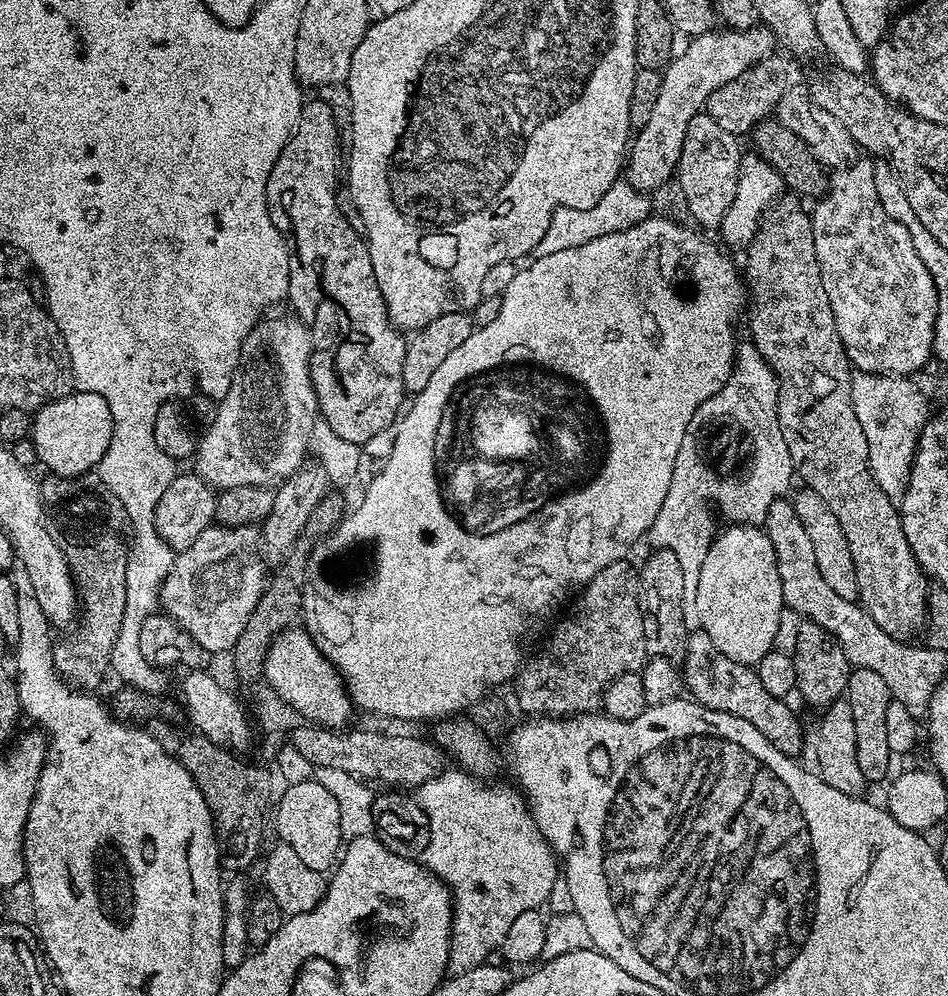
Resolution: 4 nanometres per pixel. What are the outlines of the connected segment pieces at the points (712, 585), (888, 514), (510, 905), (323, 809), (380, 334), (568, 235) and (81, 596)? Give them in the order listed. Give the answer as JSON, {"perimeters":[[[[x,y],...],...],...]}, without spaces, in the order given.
{"perimeters":[[[[728,526],[723,529],[713,540],[710,550],[706,554],[705,560],[702,562],[702,570],[694,578],[696,584],[696,612],[700,615],[699,627],[706,634],[710,634],[710,642],[714,642],[714,646],[722,654],[726,654],[726,658],[734,658],[734,662],[754,666],[758,661],[766,655],[767,652],[773,651],[776,643],[776,635],[778,634],[778,626],[782,622],[782,613],[785,611],[786,605],[784,595],[782,594],[782,582],[778,574],[778,566],[776,565],[776,551],[770,542],[768,533],[760,526]]],[[[777,199],[776,203],[764,213],[763,220],[760,221],[760,228],[756,232],[756,237],[752,239],[752,243],[746,249],[748,261],[742,264],[742,272],[746,277],[746,288],[750,293],[750,308],[752,304],[752,336],[751,343],[755,344],[758,354],[762,354],[762,358],[766,358],[766,362],[772,367],[772,373],[778,377],[778,391],[776,394],[776,413],[778,414],[778,422],[782,430],[782,438],[788,447],[788,453],[792,459],[792,466],[797,477],[800,476],[806,483],[812,487],[812,492],[828,507],[830,515],[836,519],[835,527],[846,538],[846,542],[850,546],[850,558],[854,558],[854,574],[858,582],[858,600],[864,611],[870,614],[870,618],[874,618],[874,622],[878,622],[878,626],[882,626],[882,630],[886,630],[886,634],[890,634],[895,640],[903,640],[905,642],[913,639],[912,635],[916,631],[923,629],[926,624],[926,601],[930,591],[930,586],[926,581],[925,573],[919,564],[916,563],[914,554],[910,550],[910,546],[906,542],[906,534],[902,530],[902,522],[897,505],[886,494],[882,494],[882,490],[878,486],[878,482],[874,482],[871,471],[868,468],[868,450],[866,446],[866,437],[862,434],[861,426],[858,426],[858,418],[854,414],[854,406],[851,405],[851,378],[854,371],[851,364],[848,363],[848,356],[844,352],[842,346],[842,338],[836,329],[834,322],[834,314],[830,310],[830,298],[826,298],[824,287],[822,286],[822,278],[818,270],[818,254],[814,250],[814,230],[812,229],[812,217],[807,211],[800,209],[801,201]]],[[[460,768],[444,769],[417,786],[415,799],[426,810],[430,840],[420,862],[431,870],[452,892],[452,937],[448,951],[448,972],[455,974],[479,964],[503,965],[501,947],[515,919],[526,910],[544,906],[559,875],[557,857],[543,840],[530,815],[523,795],[515,788],[486,784]]],[[[315,778],[293,781],[285,794],[277,799],[274,824],[280,836],[279,841],[290,846],[299,861],[310,869],[327,873],[337,863],[342,848],[341,818],[338,802],[334,794],[322,786]]],[[[313,98],[312,101],[305,103],[300,110],[300,117],[296,123],[296,131],[286,142],[282,154],[278,154],[278,162],[274,162],[274,170],[270,170],[270,178],[266,182],[266,202],[268,203],[268,213],[274,222],[274,226],[284,235],[284,241],[288,244],[288,257],[290,258],[290,282],[288,283],[287,303],[292,303],[295,315],[301,318],[308,318],[311,312],[320,312],[316,316],[316,321],[311,321],[310,331],[312,342],[317,353],[328,356],[321,366],[320,372],[315,373],[314,383],[316,386],[316,399],[318,401],[318,412],[322,420],[330,426],[334,434],[339,438],[344,438],[348,442],[354,442],[362,445],[367,442],[380,430],[385,430],[394,424],[394,421],[401,415],[402,409],[406,404],[406,393],[404,383],[402,382],[402,362],[404,361],[404,345],[406,343],[401,329],[396,328],[388,317],[386,304],[382,298],[382,290],[378,290],[378,278],[374,278],[374,266],[370,262],[370,250],[368,241],[358,231],[357,225],[344,217],[344,212],[340,209],[340,204],[336,201],[336,156],[341,155],[342,143],[340,144],[341,129],[337,128],[334,122],[334,114],[330,114],[330,106],[319,98]]],[[[617,182],[602,194],[602,198],[590,210],[576,212],[573,208],[559,208],[550,218],[550,226],[546,226],[546,234],[542,234],[542,248],[544,252],[561,252],[582,246],[586,242],[594,242],[594,238],[602,238],[606,234],[625,232],[641,224],[650,215],[648,209],[649,197],[639,192],[633,184]]],[[[52,474],[47,478],[48,481],[40,484],[44,520],[54,542],[58,542],[58,550],[62,550],[66,558],[78,597],[78,623],[67,633],[68,640],[55,645],[52,661],[56,673],[66,683],[92,694],[103,682],[104,675],[109,675],[114,642],[122,628],[132,523],[124,507],[110,499],[108,487],[95,475],[69,478]]]]}

